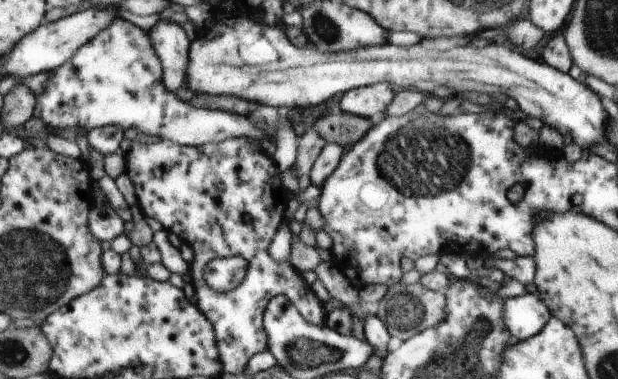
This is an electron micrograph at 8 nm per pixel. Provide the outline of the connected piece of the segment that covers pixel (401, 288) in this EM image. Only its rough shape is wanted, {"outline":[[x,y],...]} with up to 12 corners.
{"outline":[[387,287],[376,317],[403,342],[446,317],[446,294]]}

